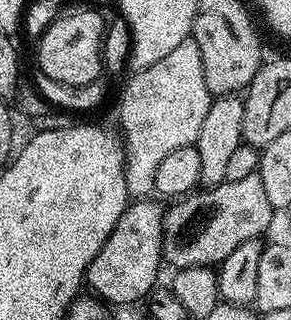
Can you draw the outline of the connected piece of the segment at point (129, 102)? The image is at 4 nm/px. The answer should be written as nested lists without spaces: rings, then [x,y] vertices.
[[[191,39],[178,43],[166,59],[158,59],[150,67],[133,72],[124,94],[120,97],[120,126],[124,143],[124,170],[126,171],[126,187],[129,198],[144,199],[154,190],[154,175],[162,164],[162,159],[170,155],[178,147],[195,145],[198,130],[202,128],[202,119],[206,119],[206,111],[210,111],[212,92],[206,87],[206,79],[202,75],[202,55],[198,55],[198,43]]]

